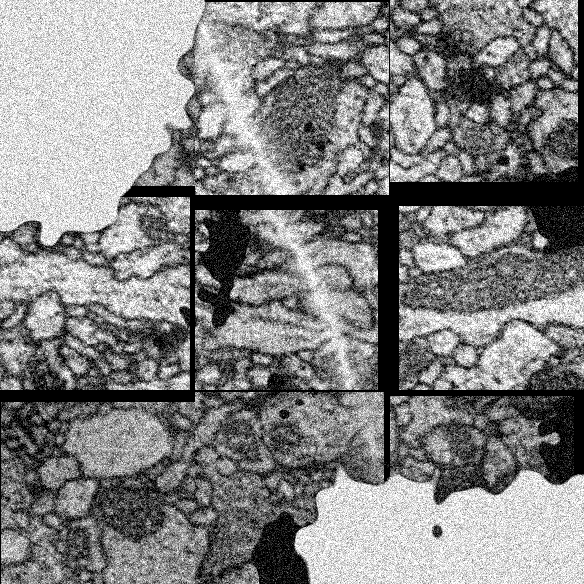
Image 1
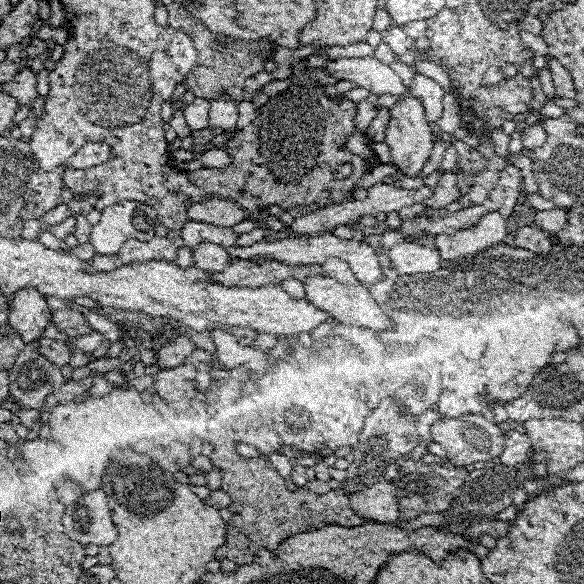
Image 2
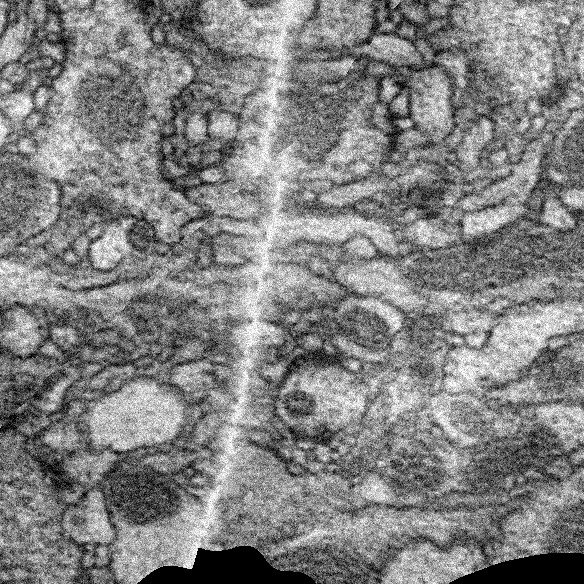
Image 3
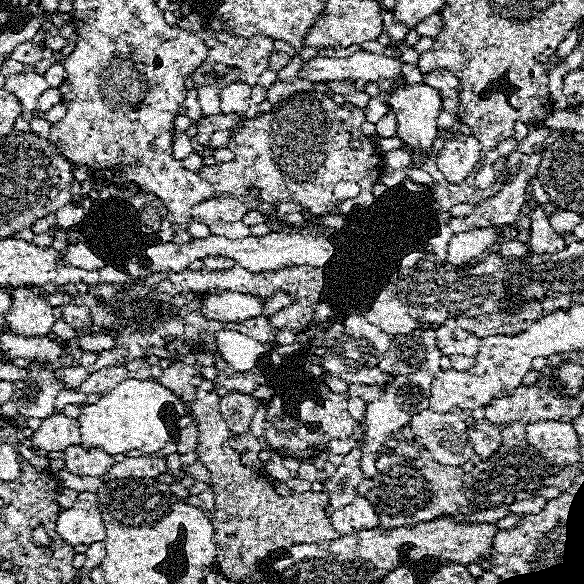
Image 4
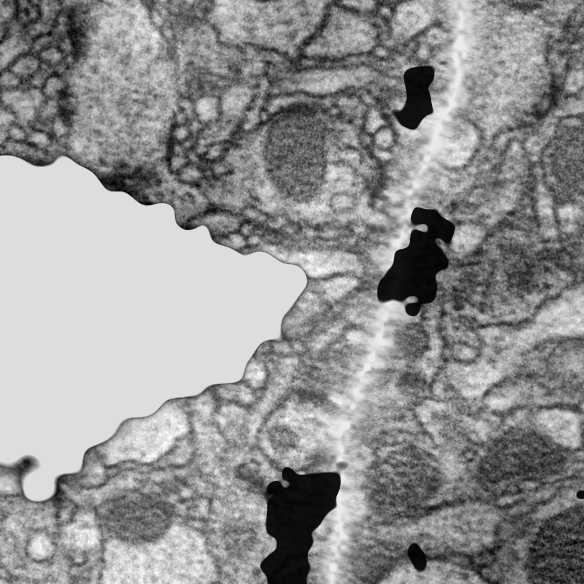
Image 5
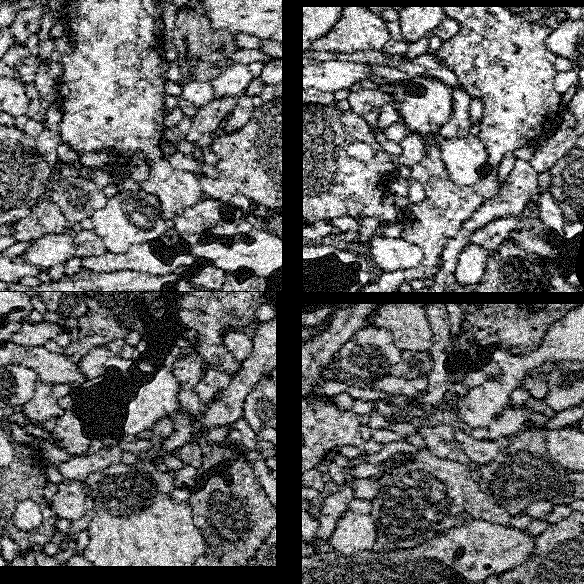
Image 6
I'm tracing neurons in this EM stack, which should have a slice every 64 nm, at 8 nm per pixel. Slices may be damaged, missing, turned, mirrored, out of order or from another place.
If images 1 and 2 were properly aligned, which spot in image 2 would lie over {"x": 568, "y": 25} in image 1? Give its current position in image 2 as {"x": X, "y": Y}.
{"x": 567, "y": 51}

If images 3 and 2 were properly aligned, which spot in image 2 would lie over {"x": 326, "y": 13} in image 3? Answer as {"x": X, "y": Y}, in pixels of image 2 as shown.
{"x": 324, "y": 14}

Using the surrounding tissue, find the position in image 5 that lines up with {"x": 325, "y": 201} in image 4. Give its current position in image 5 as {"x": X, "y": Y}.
{"x": 323, "y": 213}

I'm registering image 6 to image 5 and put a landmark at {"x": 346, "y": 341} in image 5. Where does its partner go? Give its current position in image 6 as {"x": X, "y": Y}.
{"x": 357, "y": 340}

